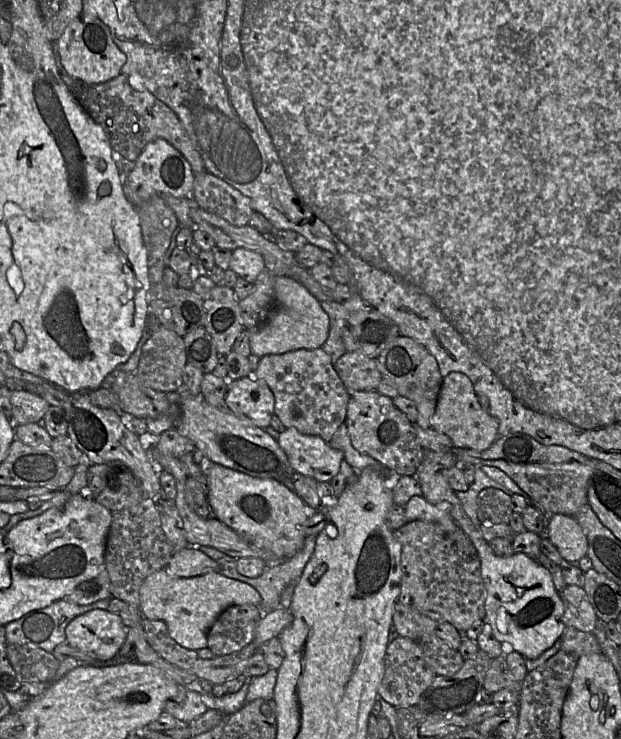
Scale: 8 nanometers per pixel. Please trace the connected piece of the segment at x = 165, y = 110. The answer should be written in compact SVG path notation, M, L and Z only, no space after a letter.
M67 73L60 76L81 108L104 130L114 152L124 159L135 162L147 143L163 139L181 153L195 174L205 172L203 160L177 115L150 92L132 86L132 79L130 84L128 77L119 74L101 84L88 84Z

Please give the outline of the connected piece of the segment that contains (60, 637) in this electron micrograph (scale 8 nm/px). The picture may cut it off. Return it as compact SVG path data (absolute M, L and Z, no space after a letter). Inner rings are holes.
M107 597L88 605L61 599L44 608L33 610L5 625L7 646L15 643L27 644L52 653L57 645L66 642L65 628L72 619L94 609L107 609L110 599L111 597Z

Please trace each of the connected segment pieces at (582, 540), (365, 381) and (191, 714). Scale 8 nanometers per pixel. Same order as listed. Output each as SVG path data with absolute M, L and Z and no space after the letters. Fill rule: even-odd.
M562 514L549 516L546 537L567 562L579 561L587 555L587 537L573 516Z
M347 351L337 360L335 371L349 395L356 391L374 391L382 379L377 359L361 352Z
M179 686L177 694L169 698L164 707L176 719L189 723L201 716L208 709L199 693Z

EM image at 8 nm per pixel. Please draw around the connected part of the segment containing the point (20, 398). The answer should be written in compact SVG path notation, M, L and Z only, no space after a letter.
M23 389L12 390L11 403L17 425L39 423L50 407L42 396Z

